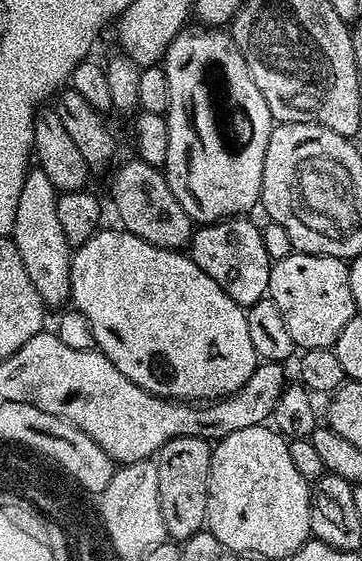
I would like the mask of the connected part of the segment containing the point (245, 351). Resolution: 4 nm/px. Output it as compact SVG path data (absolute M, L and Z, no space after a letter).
M101 227L93 234L93 237L72 250L70 265L71 287L69 288L69 296L71 305L87 319L93 332L94 346L104 357L111 359L111 363L115 363L115 367L119 367L119 371L123 371L123 375L127 375L127 379L131 379L131 383L143 387L143 391L156 397L164 397L166 401L208 403L230 397L232 393L239 391L239 387L243 387L243 383L247 383L247 379L251 379L251 375L257 369L259 358L251 343L246 310L235 299L231 299L224 287L220 286L215 279L211 279L210 275L201 271L192 258L184 252L152 246L151 243L126 233L120 227L114 227L114 229Z

